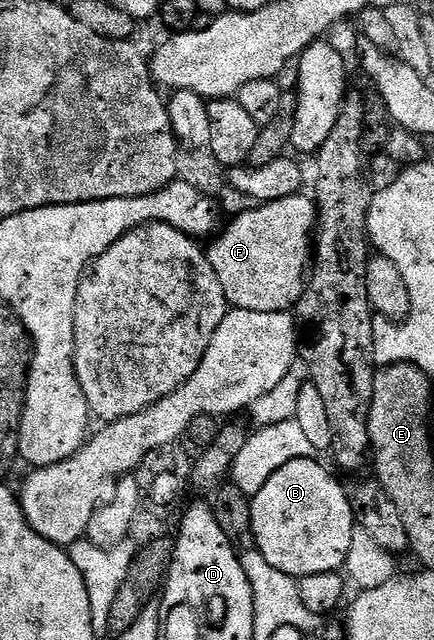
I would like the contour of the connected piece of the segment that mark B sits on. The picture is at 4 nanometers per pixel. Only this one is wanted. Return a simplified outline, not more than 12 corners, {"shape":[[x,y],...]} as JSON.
{"shape":[[317,459],[251,500],[256,552],[289,577],[336,573],[355,528]]}

